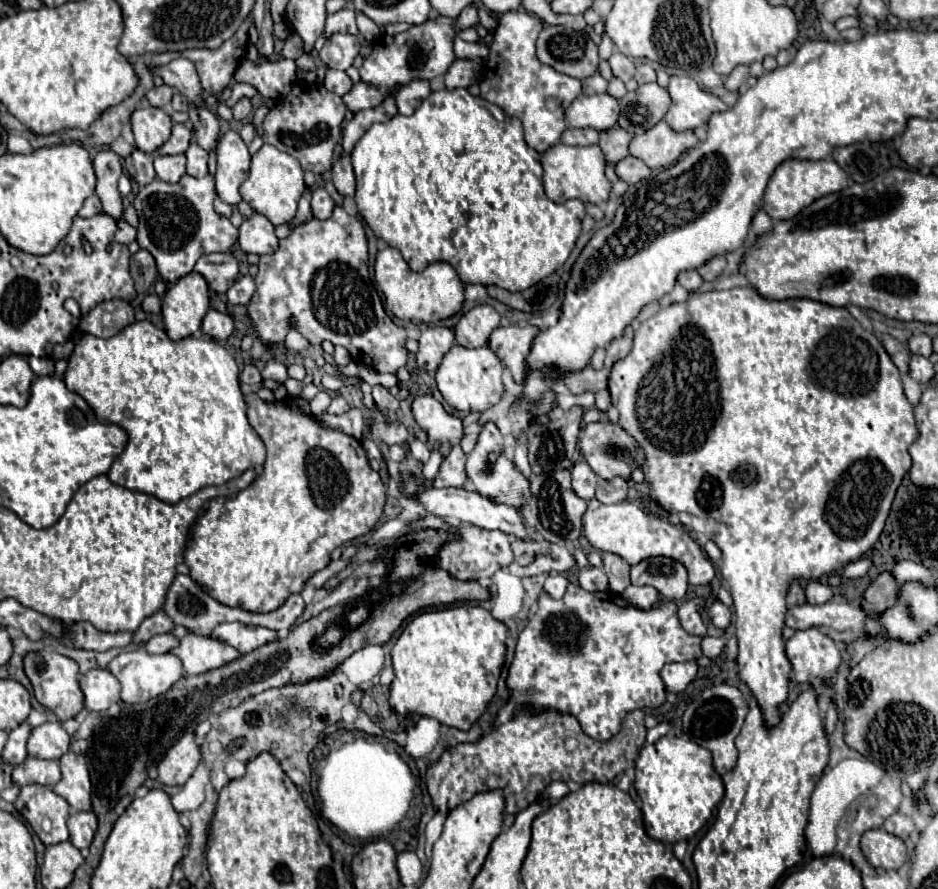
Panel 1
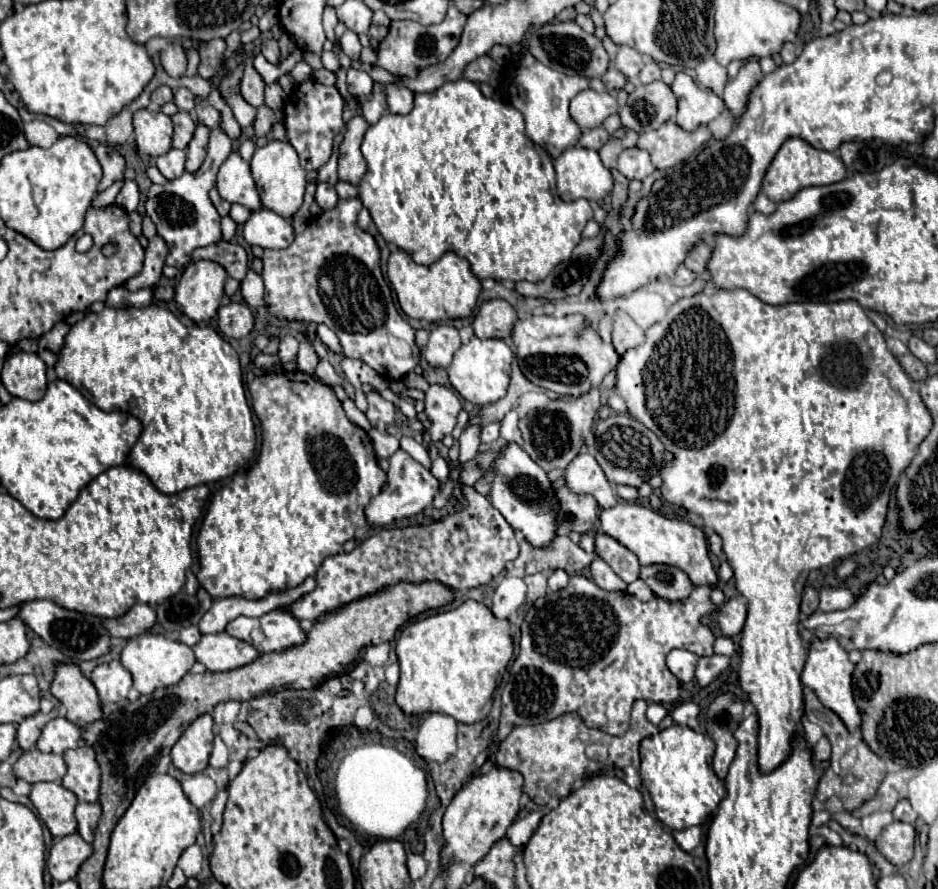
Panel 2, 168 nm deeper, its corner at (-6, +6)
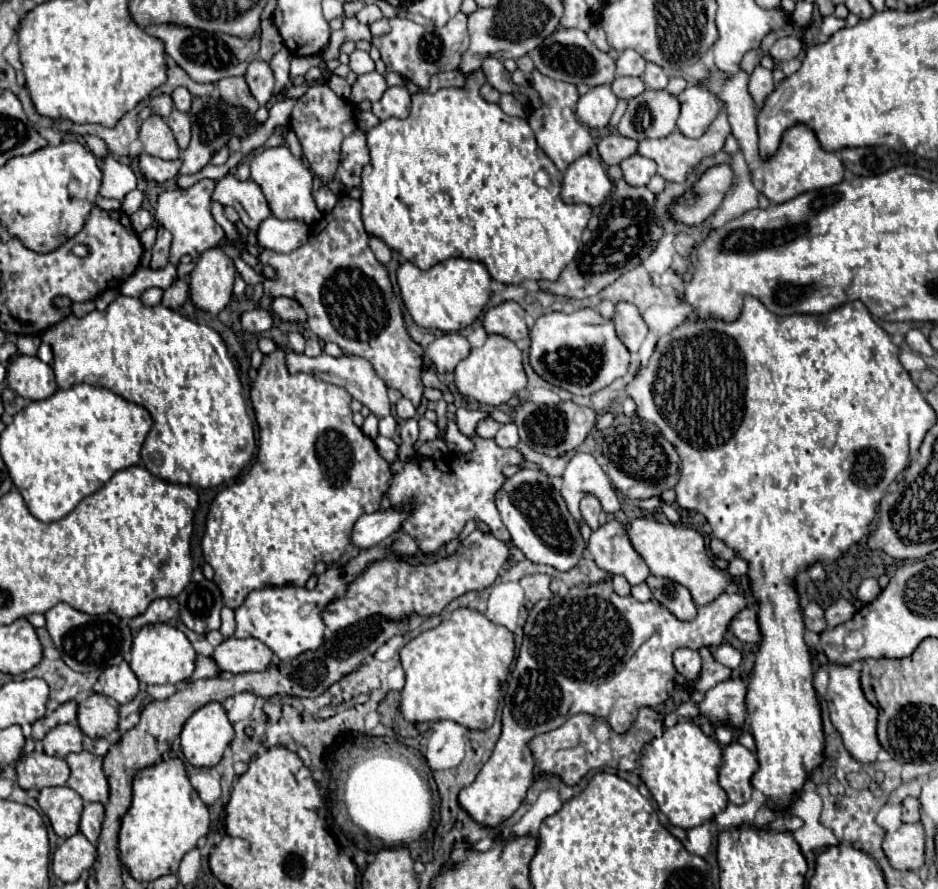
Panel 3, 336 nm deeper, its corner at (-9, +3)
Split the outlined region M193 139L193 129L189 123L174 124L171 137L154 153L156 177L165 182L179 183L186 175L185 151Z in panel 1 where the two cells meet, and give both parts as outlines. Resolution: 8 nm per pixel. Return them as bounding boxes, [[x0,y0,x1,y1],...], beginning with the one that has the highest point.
[[156,123,193,155],[154,153,186,183]]

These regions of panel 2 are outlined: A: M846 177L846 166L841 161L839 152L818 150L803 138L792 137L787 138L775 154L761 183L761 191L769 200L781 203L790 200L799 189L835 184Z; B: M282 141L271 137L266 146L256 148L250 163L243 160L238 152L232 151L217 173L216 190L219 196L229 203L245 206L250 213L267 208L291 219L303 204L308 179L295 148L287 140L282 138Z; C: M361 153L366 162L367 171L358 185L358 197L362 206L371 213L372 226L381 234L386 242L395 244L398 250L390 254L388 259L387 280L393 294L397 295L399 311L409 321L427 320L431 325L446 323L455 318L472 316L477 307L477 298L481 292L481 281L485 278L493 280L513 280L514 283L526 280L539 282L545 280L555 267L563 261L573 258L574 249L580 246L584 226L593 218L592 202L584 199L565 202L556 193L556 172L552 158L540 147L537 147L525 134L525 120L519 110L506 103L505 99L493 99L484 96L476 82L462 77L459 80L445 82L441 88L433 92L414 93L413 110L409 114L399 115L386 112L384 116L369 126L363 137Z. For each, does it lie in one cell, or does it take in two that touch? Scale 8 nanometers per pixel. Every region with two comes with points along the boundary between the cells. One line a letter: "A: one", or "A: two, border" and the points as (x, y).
A: one
B: two, border (250, 163), (251, 175), (262, 207)
C: two, border (398, 249), (423, 265), (429, 265), (447, 251), (454, 251), (468, 262), (480, 281)

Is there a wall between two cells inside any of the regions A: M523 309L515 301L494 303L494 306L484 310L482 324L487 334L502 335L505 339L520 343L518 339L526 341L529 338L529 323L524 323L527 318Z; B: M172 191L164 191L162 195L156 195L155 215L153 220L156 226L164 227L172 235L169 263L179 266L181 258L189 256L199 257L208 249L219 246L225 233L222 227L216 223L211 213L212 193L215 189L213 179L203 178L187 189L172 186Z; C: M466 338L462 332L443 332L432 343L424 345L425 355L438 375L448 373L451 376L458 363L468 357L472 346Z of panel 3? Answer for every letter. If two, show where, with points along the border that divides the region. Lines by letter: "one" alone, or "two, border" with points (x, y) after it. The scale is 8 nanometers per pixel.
A: one
B: one
C: one

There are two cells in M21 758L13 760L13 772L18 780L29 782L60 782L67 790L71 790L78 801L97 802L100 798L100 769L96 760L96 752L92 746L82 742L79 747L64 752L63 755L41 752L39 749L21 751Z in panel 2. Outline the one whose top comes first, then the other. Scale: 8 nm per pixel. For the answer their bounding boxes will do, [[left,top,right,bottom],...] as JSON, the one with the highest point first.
[[62,742,100,802],[13,749,67,782]]

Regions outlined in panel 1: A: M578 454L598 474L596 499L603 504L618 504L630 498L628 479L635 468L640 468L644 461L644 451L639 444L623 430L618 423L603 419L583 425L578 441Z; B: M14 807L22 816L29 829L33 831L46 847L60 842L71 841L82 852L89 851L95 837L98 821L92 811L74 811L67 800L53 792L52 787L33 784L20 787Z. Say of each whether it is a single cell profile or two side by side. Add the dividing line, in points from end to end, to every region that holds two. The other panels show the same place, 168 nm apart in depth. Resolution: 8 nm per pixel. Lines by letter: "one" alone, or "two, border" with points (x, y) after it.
A: two, border (598, 477), (622, 476), (627, 479)
B: two, border (71, 810), (66, 819), (69, 840)

